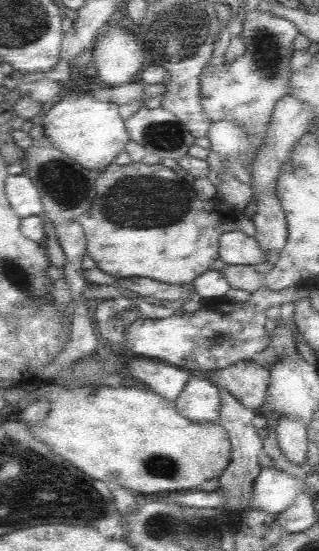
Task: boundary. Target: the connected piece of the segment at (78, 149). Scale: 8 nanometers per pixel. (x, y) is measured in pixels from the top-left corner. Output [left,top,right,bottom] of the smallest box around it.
[40,94,130,172]

